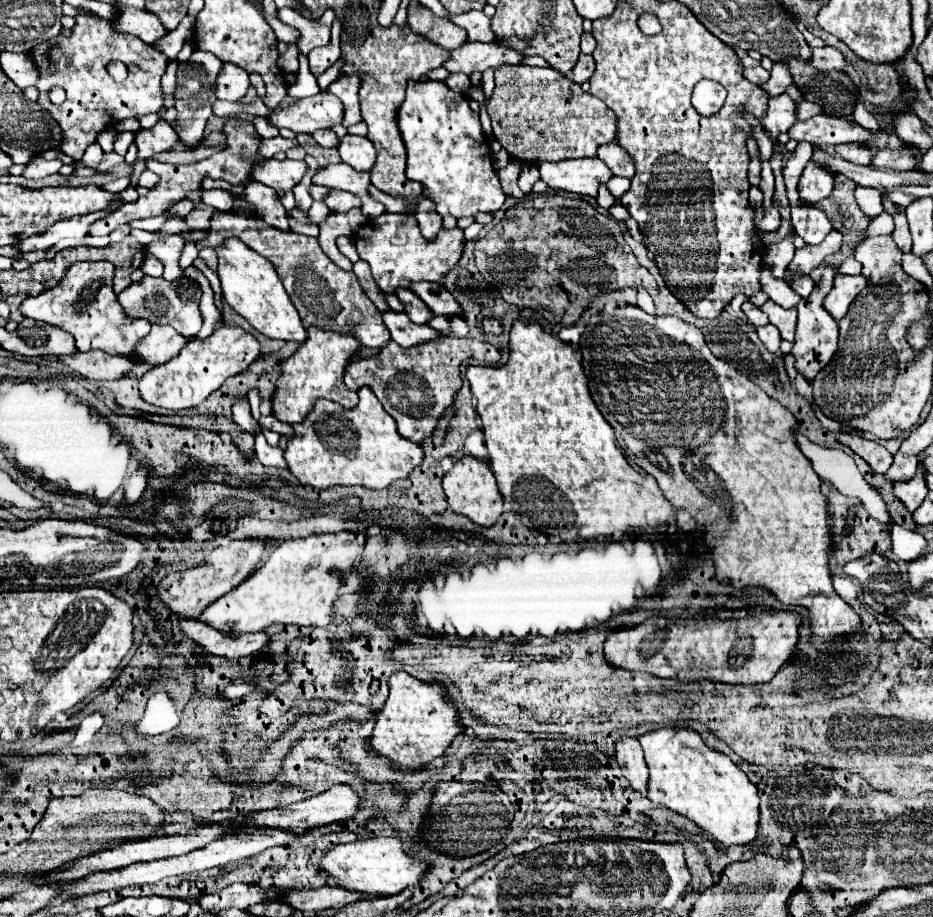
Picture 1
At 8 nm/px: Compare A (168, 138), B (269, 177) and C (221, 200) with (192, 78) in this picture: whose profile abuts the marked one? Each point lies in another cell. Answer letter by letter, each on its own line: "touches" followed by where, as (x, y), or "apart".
A: touches (174, 131)
B: apart
C: apart

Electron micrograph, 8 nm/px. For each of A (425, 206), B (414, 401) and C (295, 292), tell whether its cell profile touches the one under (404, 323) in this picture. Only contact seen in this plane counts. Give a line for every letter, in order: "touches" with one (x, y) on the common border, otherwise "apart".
A: apart
B: touches (415, 345)
C: touches (386, 327)

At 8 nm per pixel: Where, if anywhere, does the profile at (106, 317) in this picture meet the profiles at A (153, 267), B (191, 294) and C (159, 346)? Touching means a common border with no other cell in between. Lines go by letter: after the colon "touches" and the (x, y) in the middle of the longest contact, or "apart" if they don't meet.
A: apart
B: touches (126, 314)
C: touches (139, 340)

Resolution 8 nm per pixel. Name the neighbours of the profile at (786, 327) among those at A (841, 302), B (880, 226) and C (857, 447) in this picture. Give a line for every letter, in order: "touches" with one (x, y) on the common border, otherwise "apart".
A: apart
B: apart
C: apart

